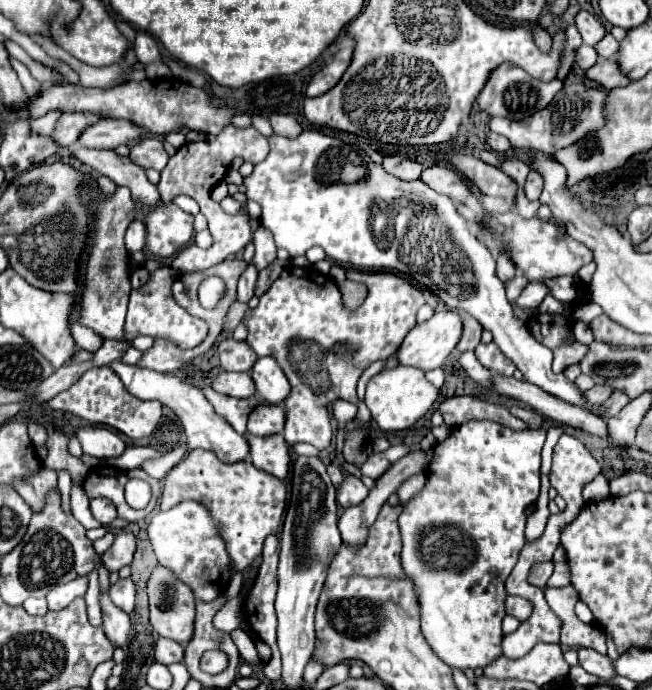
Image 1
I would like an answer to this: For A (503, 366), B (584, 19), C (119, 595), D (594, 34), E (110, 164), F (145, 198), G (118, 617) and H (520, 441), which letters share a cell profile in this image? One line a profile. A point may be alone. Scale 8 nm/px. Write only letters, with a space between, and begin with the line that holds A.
A
B D
C
E F
G
H

